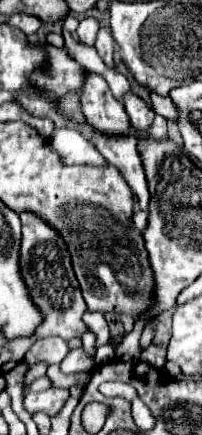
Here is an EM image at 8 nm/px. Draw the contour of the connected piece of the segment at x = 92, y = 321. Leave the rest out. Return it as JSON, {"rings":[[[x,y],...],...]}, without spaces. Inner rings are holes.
{"rings":[[[87,311],[87,313],[83,315],[83,321],[85,321],[87,327],[95,333],[95,337],[97,337],[97,345],[111,343],[111,345],[117,347],[119,339],[117,339],[117,341],[111,339],[111,335],[109,335],[109,327],[107,327],[107,321],[105,321],[103,313],[91,313],[91,311]]]}

